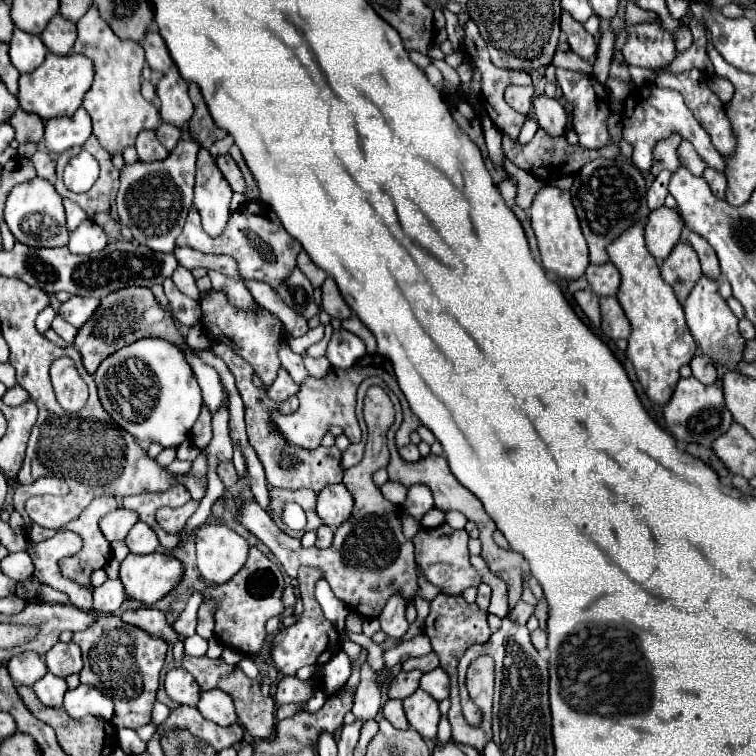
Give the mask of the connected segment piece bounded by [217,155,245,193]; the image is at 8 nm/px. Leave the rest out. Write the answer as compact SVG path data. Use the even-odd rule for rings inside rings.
M223 155L223 157L217 157L217 167L221 169L221 173L225 175L225 179L229 181L231 189L235 193L243 193L245 191L245 179L243 179L243 173L239 171L237 163L233 161L231 155Z

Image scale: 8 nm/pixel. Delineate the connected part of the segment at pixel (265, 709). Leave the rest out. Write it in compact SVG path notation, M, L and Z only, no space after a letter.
M187 653L181 659L181 667L189 671L201 689L221 689L225 691L235 705L237 721L255 737L255 739L267 739L275 731L275 705L269 695L261 693L261 687L255 679L249 679L239 667L227 665L223 659L209 659L209 657L189 657Z

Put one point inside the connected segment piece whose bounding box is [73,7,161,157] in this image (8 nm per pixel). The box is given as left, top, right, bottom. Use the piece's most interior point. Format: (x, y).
(119, 113)

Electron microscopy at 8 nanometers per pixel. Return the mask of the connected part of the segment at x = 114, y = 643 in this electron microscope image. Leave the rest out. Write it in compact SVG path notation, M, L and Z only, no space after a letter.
M97 615L89 629L73 633L73 641L81 647L83 653L83 669L79 673L81 683L101 689L101 693L111 697L115 703L111 725L115 729L137 729L147 725L151 721L151 707L167 653L165 639L149 635L141 627L127 625L117 615Z

